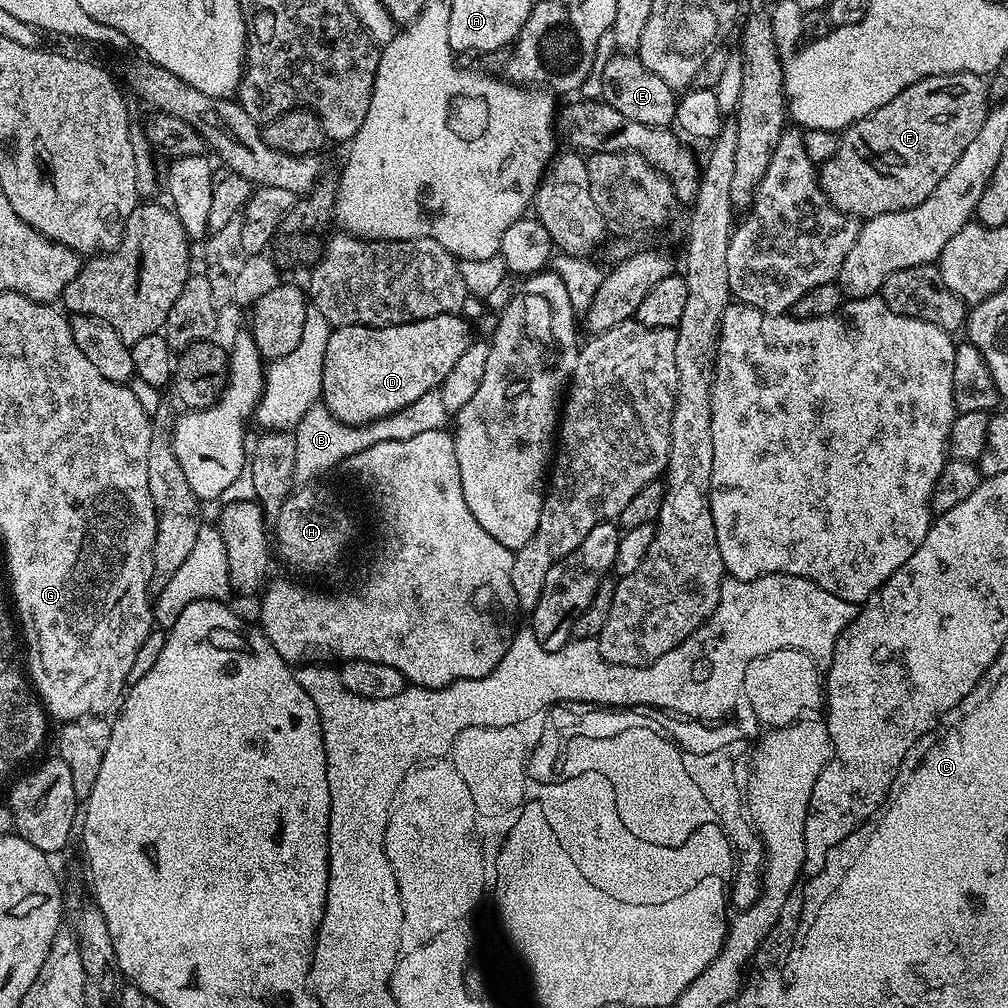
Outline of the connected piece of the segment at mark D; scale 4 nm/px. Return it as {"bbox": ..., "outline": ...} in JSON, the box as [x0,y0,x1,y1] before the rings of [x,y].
{"bbox":[322,314,473,424],"outline":[[[442,314],[385,328],[333,328],[330,342],[326,342],[322,403],[344,424],[381,420],[410,406],[410,402],[418,402],[422,394],[437,391],[473,339],[473,325],[460,314]]]}

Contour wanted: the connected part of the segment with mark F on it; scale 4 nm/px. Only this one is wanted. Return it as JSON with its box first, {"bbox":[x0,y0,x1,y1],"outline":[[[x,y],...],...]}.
{"bbox":[819,72,990,221],"outline":[[[951,72],[922,78],[914,82],[914,86],[906,86],[902,94],[890,98],[886,106],[878,106],[878,110],[839,133],[840,141],[834,158],[819,165],[820,188],[835,208],[861,221],[878,214],[910,210],[934,194],[938,182],[950,174],[966,146],[978,138],[978,130],[982,130],[982,122],[986,122],[989,107],[990,84],[985,77],[973,72]]]}

